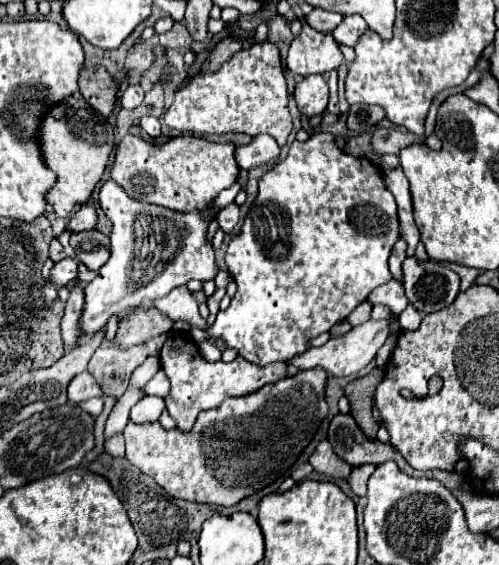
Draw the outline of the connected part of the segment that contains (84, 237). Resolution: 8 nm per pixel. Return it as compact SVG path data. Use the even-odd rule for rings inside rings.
M78 231L70 237L76 259L88 269L100 269L110 259L110 239L100 231Z

